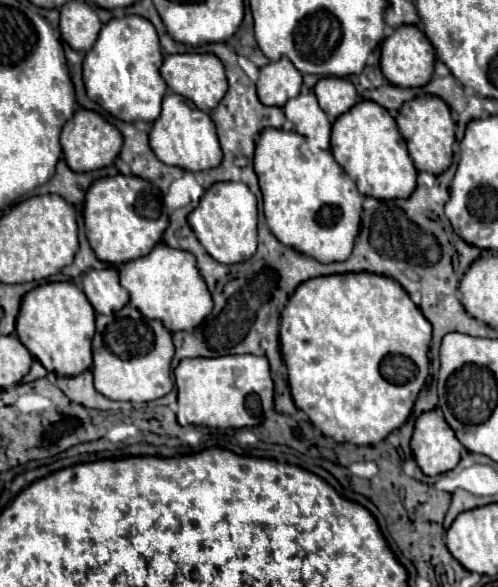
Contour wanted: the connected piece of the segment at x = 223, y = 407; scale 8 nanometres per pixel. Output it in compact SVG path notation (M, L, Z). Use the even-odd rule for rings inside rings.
M224 355L224 357L198 357L198 359L182 359L174 371L176 387L178 387L178 423L180 425L202 425L202 427L218 427L218 429L242 429L256 427L264 421L264 417L274 407L274 385L270 377L270 367L266 357L256 355Z

